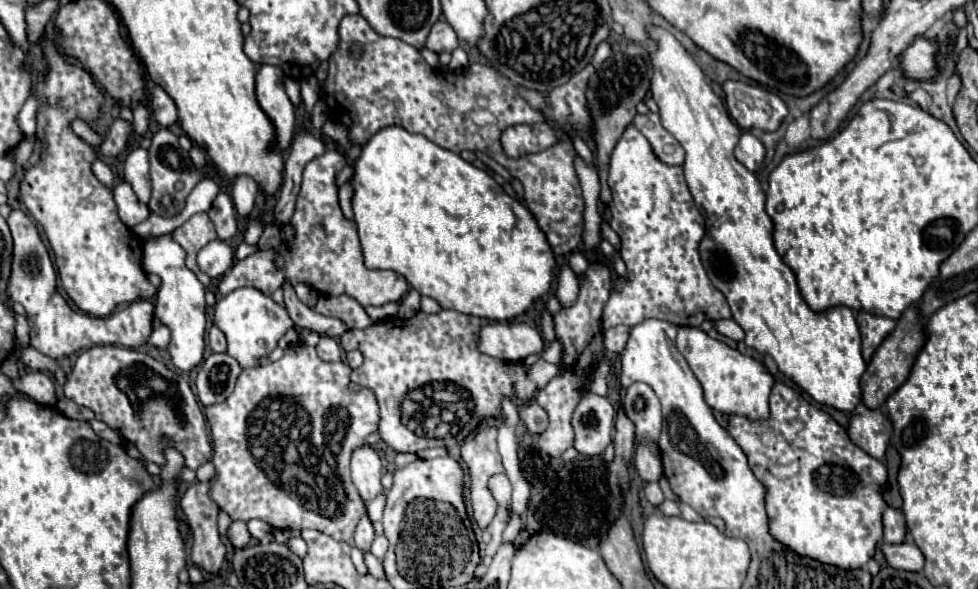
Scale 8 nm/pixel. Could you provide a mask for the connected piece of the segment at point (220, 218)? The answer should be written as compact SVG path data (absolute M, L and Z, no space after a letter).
M219 192L207 214L209 214L211 222L215 224L219 240L227 242L235 236L235 232L237 232L237 214L235 214L235 208L233 208L233 202L231 202L229 194Z

